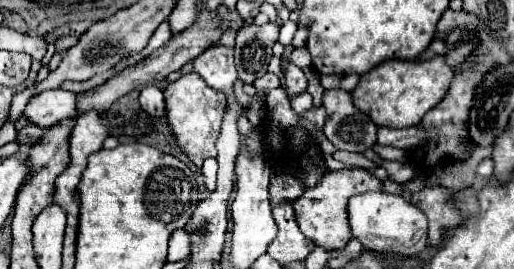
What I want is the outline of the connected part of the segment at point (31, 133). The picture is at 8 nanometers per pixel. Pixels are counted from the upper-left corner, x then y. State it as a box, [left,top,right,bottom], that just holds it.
[16,125,44,145]

